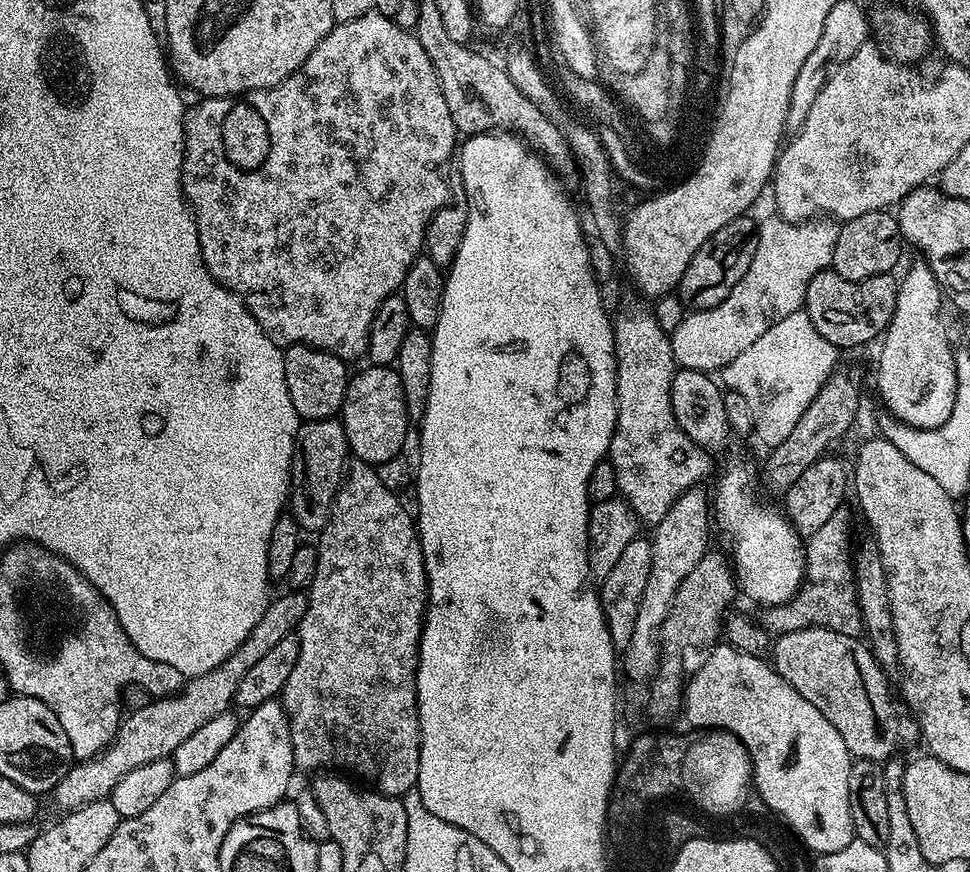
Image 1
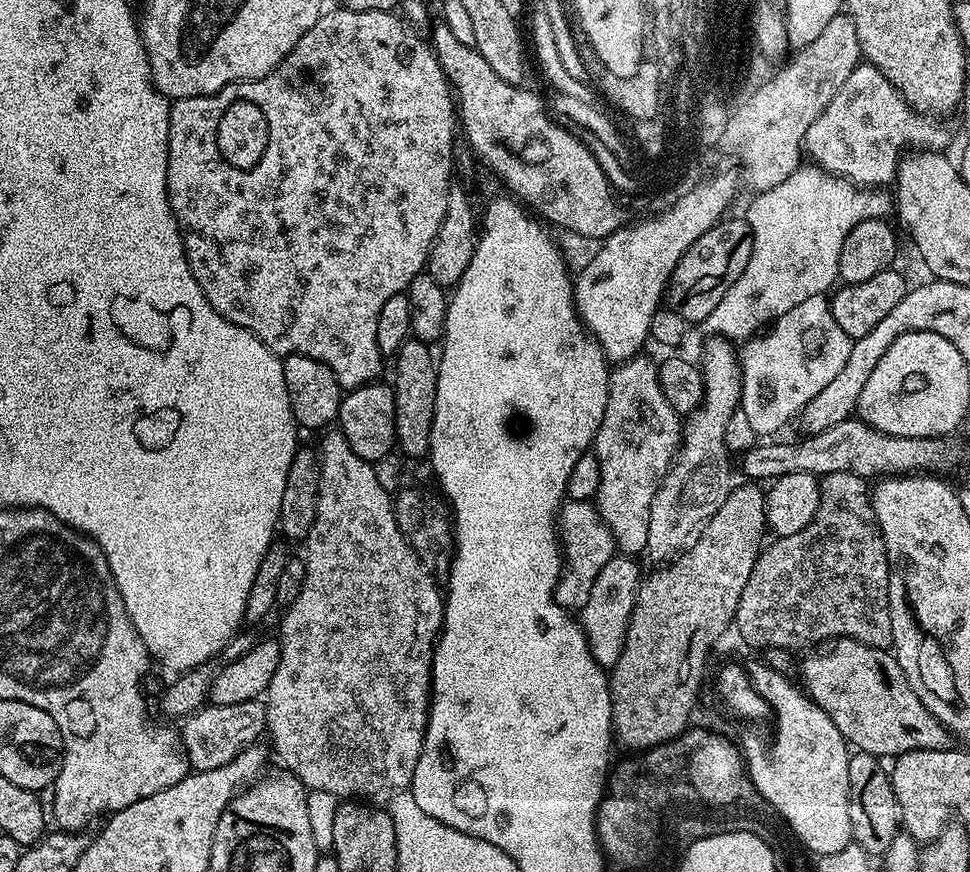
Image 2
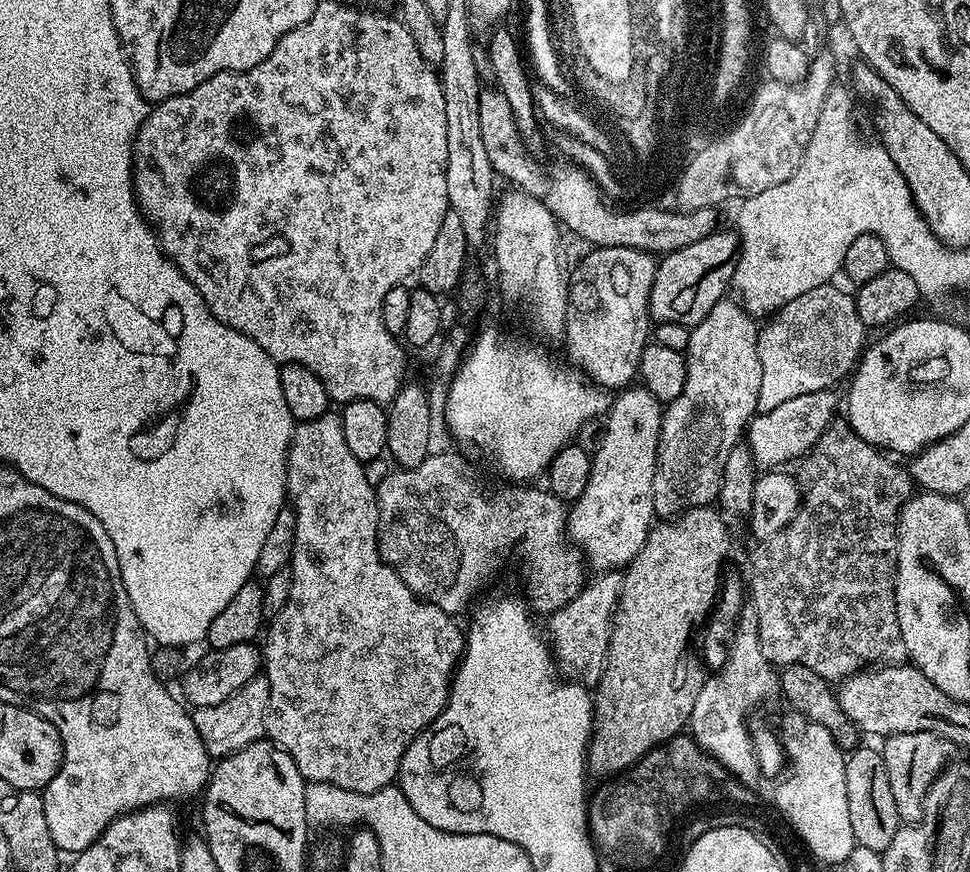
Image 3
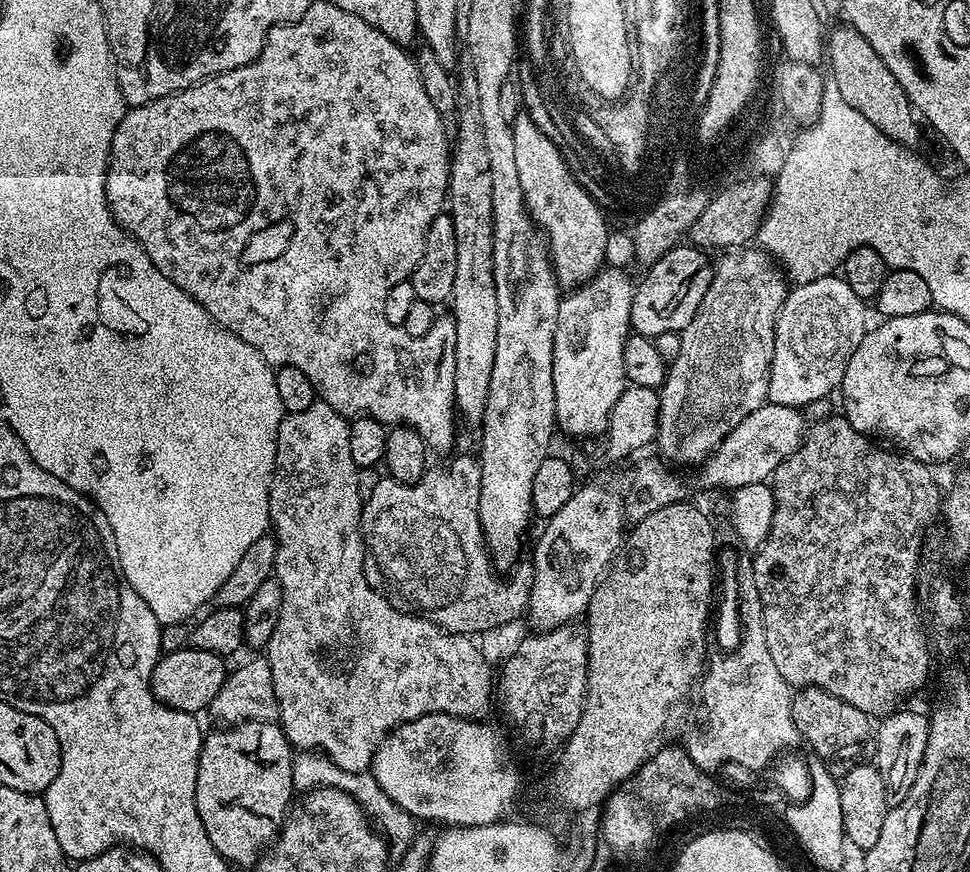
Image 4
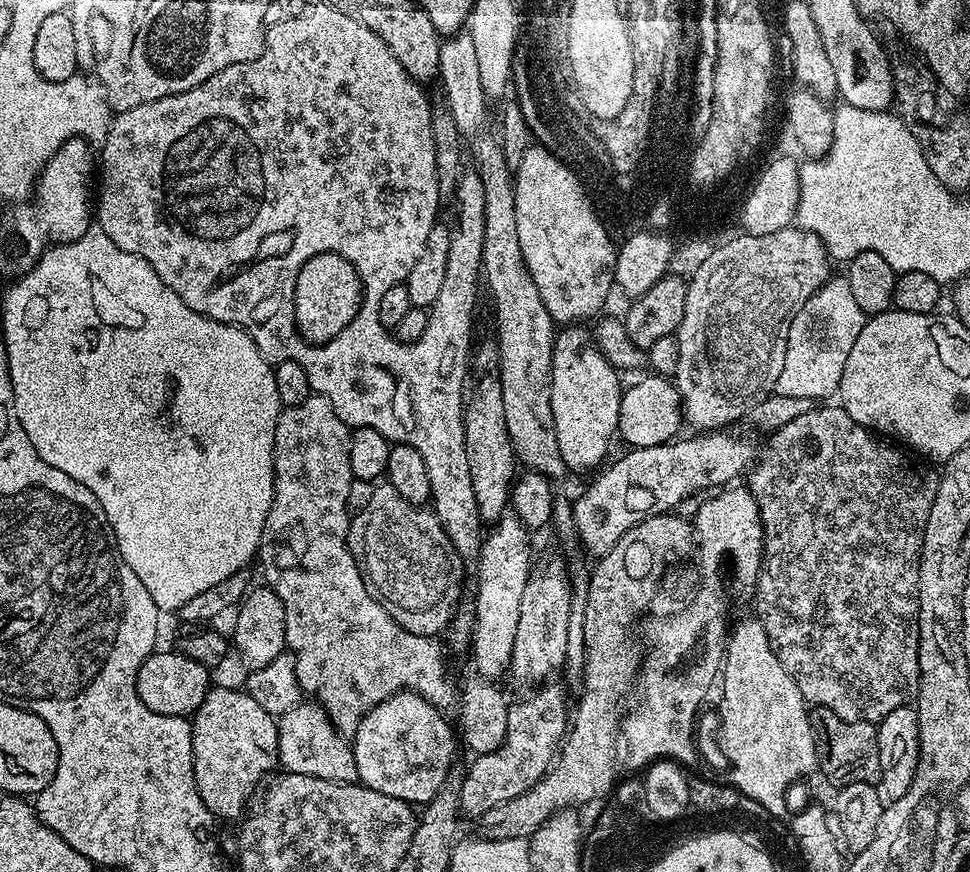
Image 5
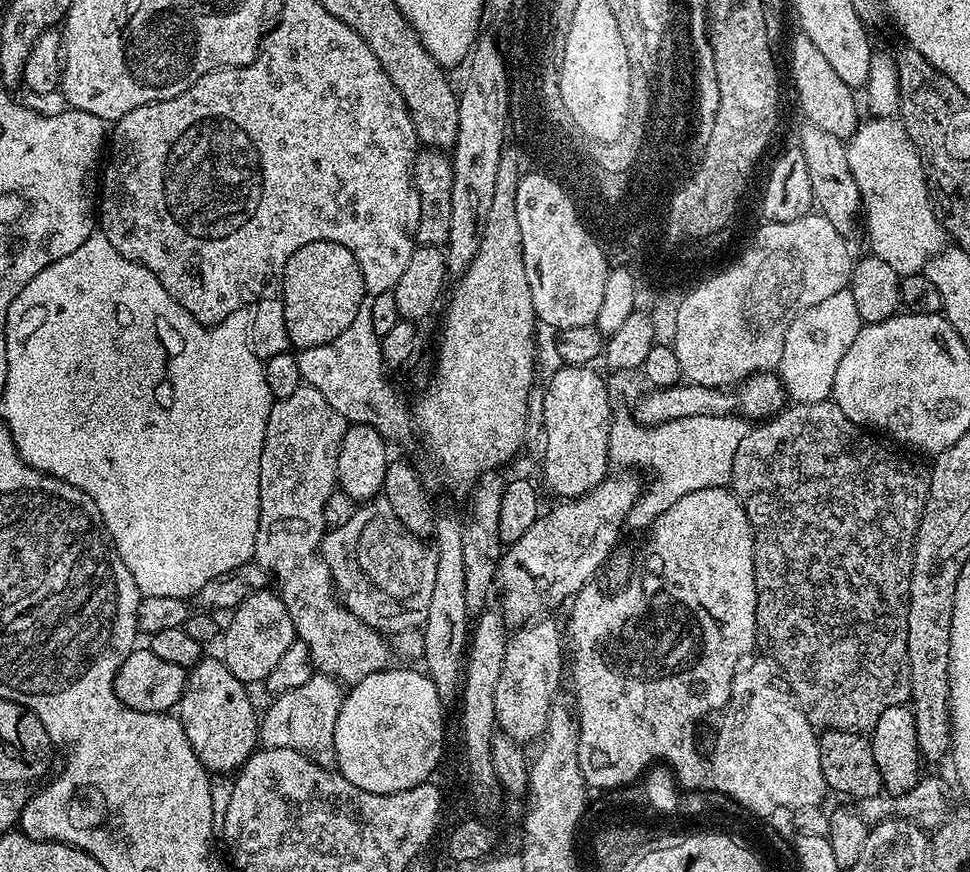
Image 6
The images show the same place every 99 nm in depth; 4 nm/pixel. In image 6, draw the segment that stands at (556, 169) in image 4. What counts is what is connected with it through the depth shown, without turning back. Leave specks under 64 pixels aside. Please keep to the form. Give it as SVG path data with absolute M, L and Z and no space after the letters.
M525 171L516 184L516 209L518 226L522 230L522 246L526 262L526 278L530 286L530 298L534 302L537 321L549 324L553 330L570 326L595 325L598 309L602 307L602 294L610 271L608 258L600 260L601 252L596 252L599 241L584 224L582 212L576 209L574 196L563 183L551 180L549 173Z

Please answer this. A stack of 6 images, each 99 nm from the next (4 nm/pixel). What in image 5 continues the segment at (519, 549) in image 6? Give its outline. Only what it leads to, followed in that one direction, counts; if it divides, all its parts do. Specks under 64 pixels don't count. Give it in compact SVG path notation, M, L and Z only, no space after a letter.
M714 430L697 435L700 437L694 440L676 438L667 444L632 448L625 456L618 457L616 461L613 459L585 492L575 497L579 543L584 543L592 558L605 556L614 542L626 534L626 530L638 526L638 522L648 516L668 514L679 509L676 507L699 488L716 490L739 481L736 479L753 467L758 452L752 449L750 441L735 440L724 434Z

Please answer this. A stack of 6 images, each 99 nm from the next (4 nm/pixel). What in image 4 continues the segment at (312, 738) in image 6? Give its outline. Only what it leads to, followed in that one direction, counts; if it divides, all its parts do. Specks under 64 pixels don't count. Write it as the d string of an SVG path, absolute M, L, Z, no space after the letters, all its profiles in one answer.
M300 750L295 753L292 762L292 787L300 794L310 792L314 788L337 788L350 794L363 806L368 814L368 819L388 841L393 853L403 854L411 844L412 837L417 835L417 821L409 812L402 810L402 806L398 806L398 802L394 802L394 798L390 798L390 794L386 794L386 790L382 790L382 786L378 786L371 771L342 770L342 766L335 764L328 756L315 750Z

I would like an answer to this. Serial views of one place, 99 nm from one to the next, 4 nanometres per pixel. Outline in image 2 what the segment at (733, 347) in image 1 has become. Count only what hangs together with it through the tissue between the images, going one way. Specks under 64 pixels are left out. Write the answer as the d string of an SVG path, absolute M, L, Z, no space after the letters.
M801 166L780 186L753 195L752 205L746 213L754 238L750 262L746 262L746 270L738 274L738 282L734 282L734 286L726 290L722 302L718 302L718 306L714 306L714 310L710 310L710 314L702 321L702 328L708 331L707 335L723 336L733 342L747 341L765 326L775 322L779 316L786 314L786 310L794 310L798 302L825 295L837 283L840 274L838 254L842 254L842 242L846 242L846 234L850 234L850 230L858 226L858 222L878 220L887 217L887 212L893 211L893 201L889 193L887 196L884 192L887 191L857 186L822 168Z

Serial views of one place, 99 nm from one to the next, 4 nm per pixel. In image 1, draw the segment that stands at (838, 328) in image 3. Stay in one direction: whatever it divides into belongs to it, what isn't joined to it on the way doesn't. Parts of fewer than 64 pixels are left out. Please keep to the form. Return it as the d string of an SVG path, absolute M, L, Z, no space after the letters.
M801 310L774 322L762 338L742 350L734 362L722 369L722 384L725 389L738 391L746 398L753 414L754 436L765 444L765 449L771 450L789 436L806 406L814 402L818 390L822 390L838 366L836 356L838 349L822 338L807 312Z

